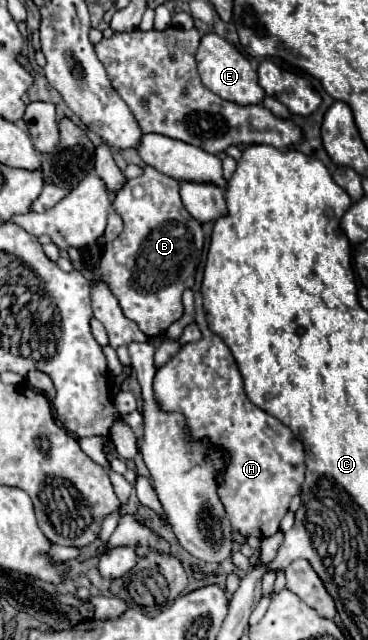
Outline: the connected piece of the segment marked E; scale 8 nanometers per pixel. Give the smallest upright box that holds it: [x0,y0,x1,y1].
[197,34,265,106]

